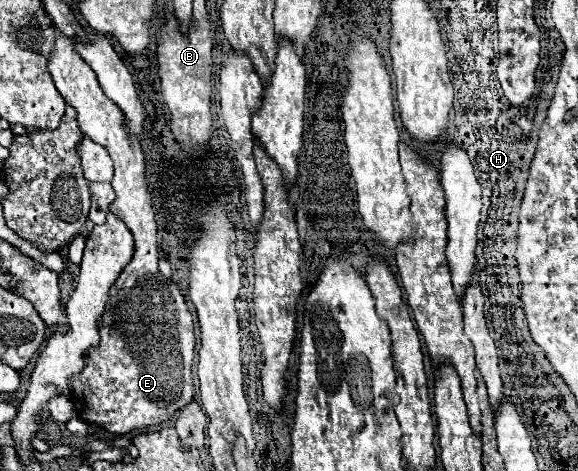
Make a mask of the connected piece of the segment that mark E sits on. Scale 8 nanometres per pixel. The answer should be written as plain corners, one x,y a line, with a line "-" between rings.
57,32
55,52
49,60
49,72
65,102
77,110
77,120
87,138
107,148
115,176
113,188
117,200
111,212
125,222
135,240
135,254
109,290
109,326
99,320
99,346
85,354
85,368
69,378
71,400
77,416
111,434
129,434
169,422
183,406
193,400
191,364
195,352
193,316
181,296
179,286
165,278
157,268
157,224
147,192
145,162
139,142
129,140
125,114
111,102
89,64
75,52
71,42

